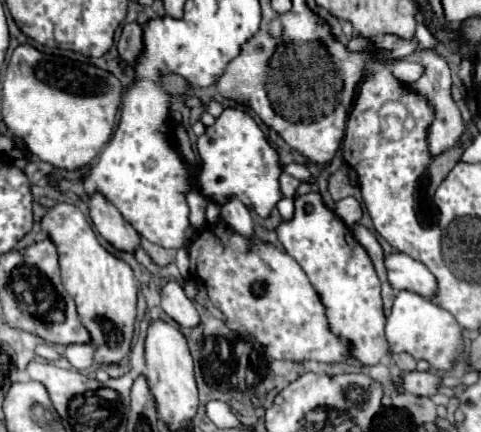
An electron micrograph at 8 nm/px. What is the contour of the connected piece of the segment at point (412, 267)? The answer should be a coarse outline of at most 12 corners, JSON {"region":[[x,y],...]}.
{"region":[[407,254],[385,256],[389,284],[423,298],[437,292],[435,276]]}

